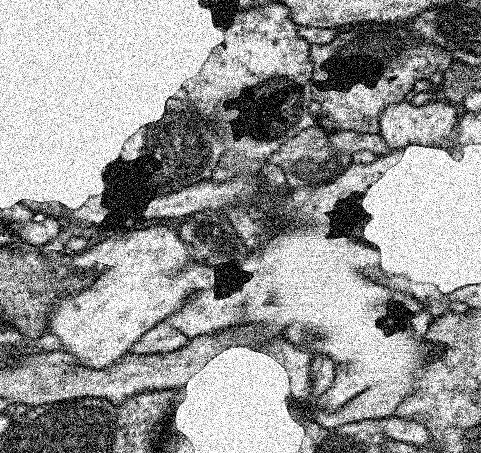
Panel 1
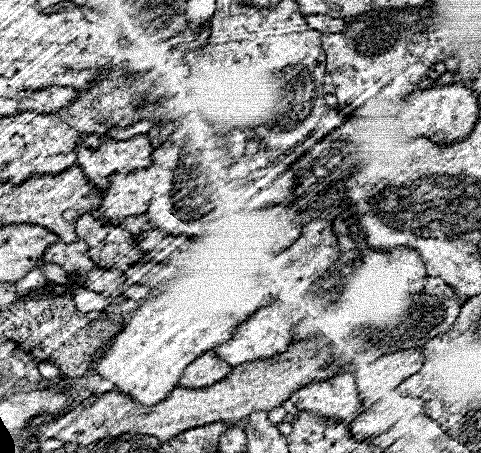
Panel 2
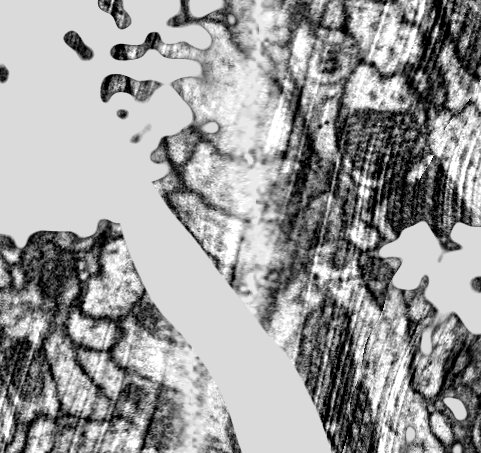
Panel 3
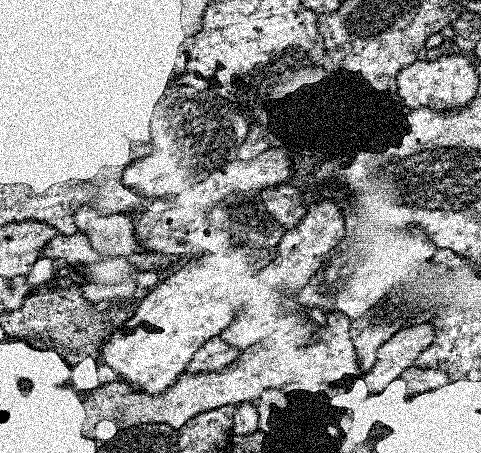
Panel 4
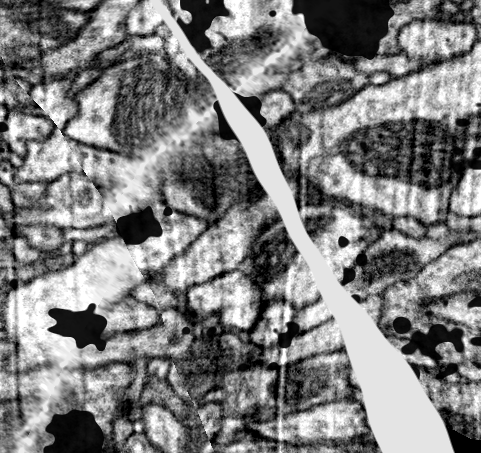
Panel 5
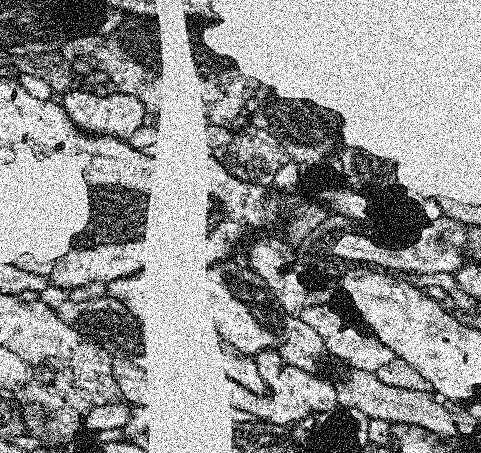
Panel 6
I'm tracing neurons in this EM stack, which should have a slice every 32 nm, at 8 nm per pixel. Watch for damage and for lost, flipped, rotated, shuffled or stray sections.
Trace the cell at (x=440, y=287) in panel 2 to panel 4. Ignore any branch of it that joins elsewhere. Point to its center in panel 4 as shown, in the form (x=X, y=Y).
(x=444, y=256)

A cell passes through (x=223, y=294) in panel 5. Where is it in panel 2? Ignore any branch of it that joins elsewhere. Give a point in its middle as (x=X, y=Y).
(x=335, y=397)

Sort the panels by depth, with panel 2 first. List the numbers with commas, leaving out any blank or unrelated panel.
2, 4, 1, 6, 3, 5

